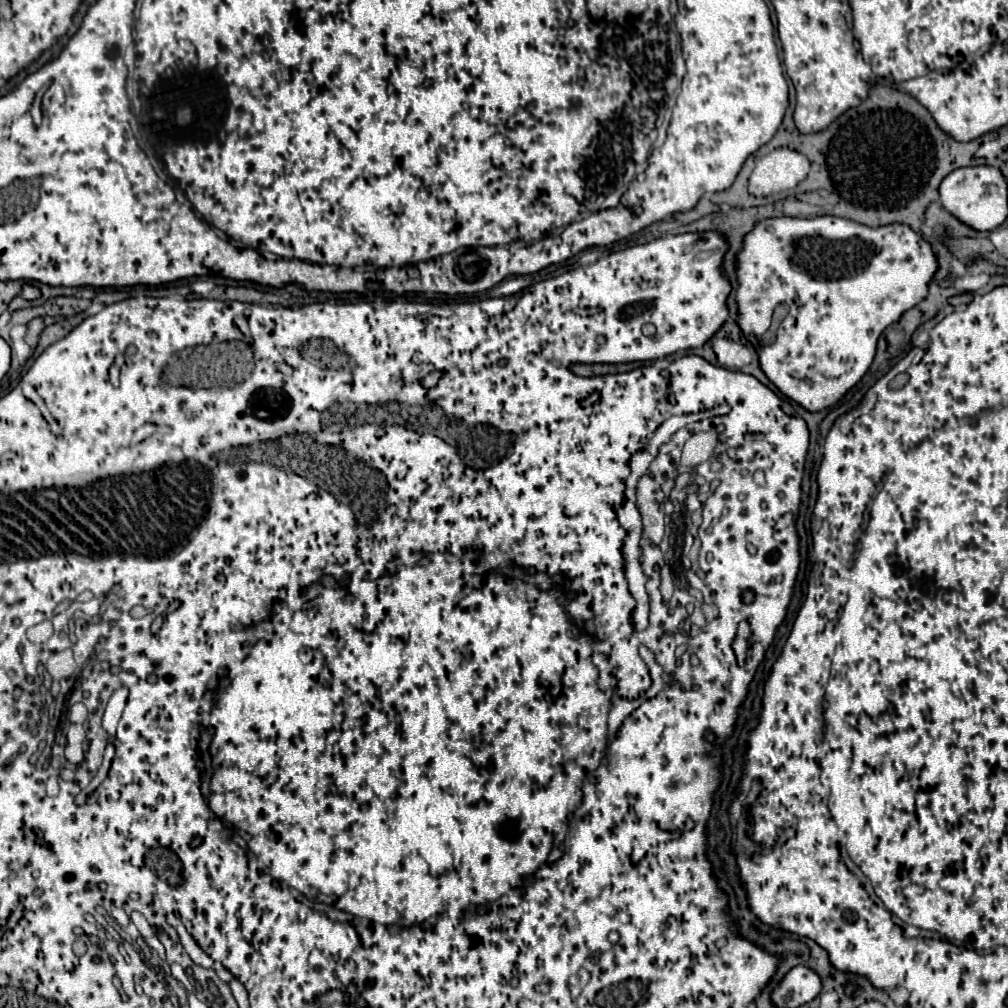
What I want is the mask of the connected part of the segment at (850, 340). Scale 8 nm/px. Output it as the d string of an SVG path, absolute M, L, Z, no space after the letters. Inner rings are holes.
M780 216L758 220L744 236L742 248L736 254L736 322L756 348L760 368L768 380L790 400L810 412L818 412L838 402L866 374L876 354L878 336L886 326L896 322L902 312L926 298L928 282L936 268L938 262L930 244L904 224L864 228L864 224L836 216ZM778 304L788 304L790 312L780 322L774 340L766 340Z

